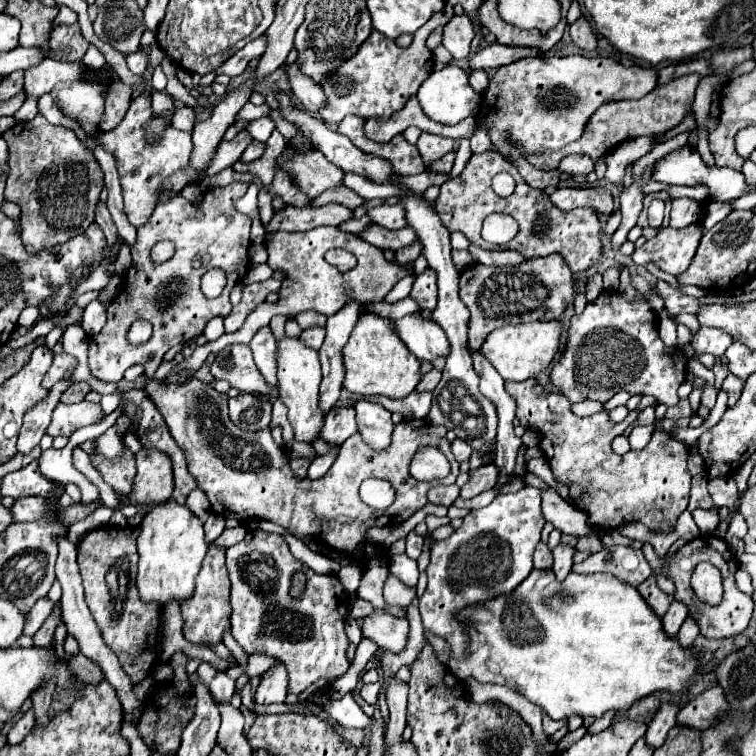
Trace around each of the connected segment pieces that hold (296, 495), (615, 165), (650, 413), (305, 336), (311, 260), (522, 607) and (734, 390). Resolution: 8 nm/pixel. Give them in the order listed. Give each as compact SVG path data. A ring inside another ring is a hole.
M144 377L144 391L160 409L174 441L186 455L188 471L196 479L198 487L208 495L210 507L222 517L236 517L248 521L252 517L262 517L266 521L278 523L294 537L320 537L318 533L336 533L336 550L346 552L347 556L364 555L364 581L360 581L358 597L370 601L372 605L386 605L382 597L382 585L388 575L388 567L380 565L378 557L383 549L370 543L364 537L364 531L372 525L398 525L410 519L418 509L428 503L428 491L434 485L452 485L458 477L458 461L450 451L450 441L446 439L446 427L442 425L422 425L410 427L400 423L394 427L392 443L382 451L374 453L368 449L362 435L352 435L340 445L340 453L328 473L316 481L296 479L288 467L288 455L282 447L274 447L270 429L256 433L242 433L228 417L228 395L218 393L212 385L202 383L196 377L180 383L170 383L166 379ZM416 447L436 447L446 455L452 471L444 481L420 483L410 475L410 461L416 455ZM366 477L378 477L390 481L396 491L396 501L384 509L376 511L370 505L364 505L358 497L358 487Z
M654 135L636 137L636 139L622 143L612 153L608 153L606 155L606 165L608 165L606 179L612 183L620 183L624 179L626 167L632 165L636 159L640 159L642 155L646 155L652 149L652 139L654 139Z
M646 407L640 415L638 415L638 419L624 431L624 435L628 437L630 435L630 431L636 427L636 425L652 425L656 421L656 417L654 417L654 407Z
M310 327L310 329L306 329L306 331L302 331L302 343L306 345L306 347L310 347L310 349L320 349L320 345L322 345L322 341L324 341L324 327Z
M316 227L316 229L310 229L310 231L304 231L304 233L286 233L286 231L278 231L274 235L270 235L266 239L266 249L268 249L268 265L274 269L274 271L282 271L284 273L284 279L282 279L282 289L280 289L280 299L278 303L260 303L246 319L246 323L232 335L224 333L218 341L212 341L212 343L204 343L200 347L194 349L192 357L184 363L180 363L172 375L176 375L180 369L200 369L204 359L210 355L210 353L218 353L222 347L230 345L230 343L250 343L250 339L254 337L254 333L268 325L272 315L296 315L300 311L308 311L308 309L314 309L318 313L324 313L324 315L334 315L346 301L346 293L350 297L354 297L356 301L382 301L388 291L402 279L402 269L390 261L384 259L382 255L382 249L376 249L372 247L370 243L362 241L360 237L352 235L352 233L344 233L340 231L338 227ZM332 247L338 247L338 249L344 249L344 251L350 251L358 263L354 269L346 271L346 273L340 273L334 265L330 265L324 255L326 251L330 251ZM366 289L378 289L374 295L370 295L368 299L368 291Z
M534 569L510 597L498 597L482 607L466 607L458 617L462 619L464 615L468 615L470 657L464 661L450 657L448 669L458 679L474 677L480 683L506 685L540 705L552 719L568 719L572 715L600 719L608 711L626 713L634 701L656 691L682 693L690 689L700 667L700 651L682 647L676 635L670 637L662 629L662 619L636 587L606 573L578 575L570 571L564 581L556 581L552 571Z
M728 373L728 377L724 379L724 389L728 391L728 409L732 409L732 403L738 401L740 391L742 391L742 385L744 383L736 375L732 375L732 373Z

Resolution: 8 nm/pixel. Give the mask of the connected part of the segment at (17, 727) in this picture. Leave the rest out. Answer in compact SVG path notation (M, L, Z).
M33 710L26 712L23 717L16 722L7 734L7 740L10 744L21 743L30 732L35 723Z

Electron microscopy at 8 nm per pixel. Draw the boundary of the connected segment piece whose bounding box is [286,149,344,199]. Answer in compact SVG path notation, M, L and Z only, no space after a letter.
M318 149L296 157L292 163L286 165L286 169L290 169L300 189L312 199L318 197L318 193L324 193L326 189L344 185L344 171L332 165Z

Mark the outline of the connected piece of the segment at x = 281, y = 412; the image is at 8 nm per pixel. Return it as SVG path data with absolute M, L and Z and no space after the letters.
M277 399L273 403L270 429L274 428L275 426L281 426L284 428L284 430L286 428L286 440L290 441L291 444L294 441L294 433L289 421L287 420L287 413L287 407L284 405L284 403L282 403L280 399Z

